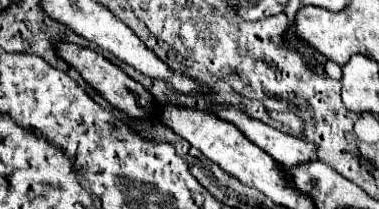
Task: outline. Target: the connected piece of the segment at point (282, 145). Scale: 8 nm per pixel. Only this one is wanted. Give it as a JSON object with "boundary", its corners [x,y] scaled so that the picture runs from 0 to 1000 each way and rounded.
{"boundary":[[[575,507],[565,545],[628,603],[654,670],[665,670],[681,708],[707,727],[728,775],[749,785],[755,804],[776,804],[781,785],[813,785],[813,766],[834,756],[834,689],[818,689],[781,651],[749,641],[718,603],[702,603],[697,584],[649,555],[639,526],[623,526],[612,507]]]}

